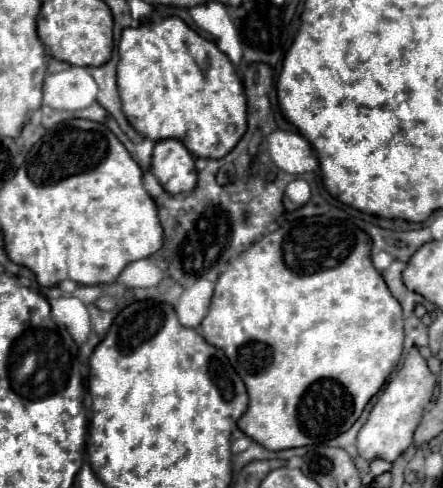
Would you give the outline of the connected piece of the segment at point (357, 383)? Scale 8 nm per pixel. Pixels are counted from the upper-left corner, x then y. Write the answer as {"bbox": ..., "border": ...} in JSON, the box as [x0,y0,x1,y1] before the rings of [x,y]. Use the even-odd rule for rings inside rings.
{"bbox":[200,215,402,451],"border":[[[316,215],[284,223],[242,251],[218,277],[200,335],[222,349],[246,383],[250,405],[238,427],[270,451],[318,445],[348,431],[400,361],[402,307],[370,259],[370,237],[352,221]]]}

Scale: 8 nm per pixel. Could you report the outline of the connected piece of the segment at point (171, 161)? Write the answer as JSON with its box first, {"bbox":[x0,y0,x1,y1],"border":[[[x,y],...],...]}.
{"bbox":[152,139,198,195],"border":[[[180,139],[156,141],[152,153],[152,173],[170,195],[192,191],[198,181],[194,157],[186,151]]]}

